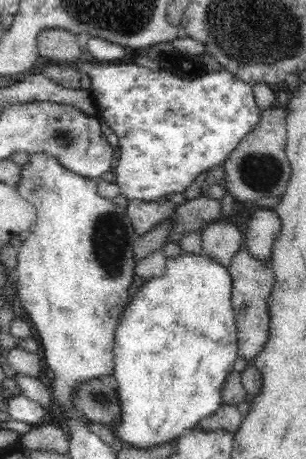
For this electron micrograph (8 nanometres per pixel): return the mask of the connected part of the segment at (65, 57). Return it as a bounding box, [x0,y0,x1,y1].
[36,29,83,65]

